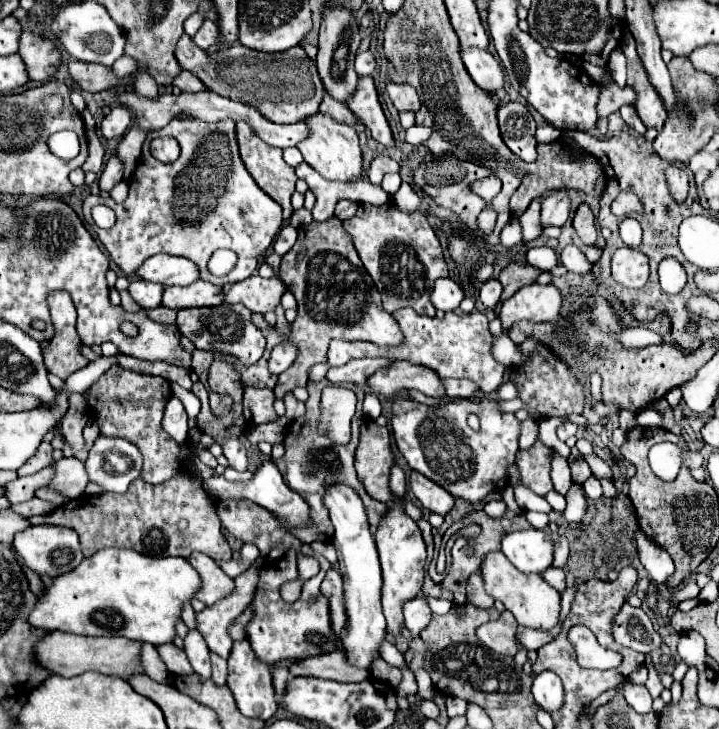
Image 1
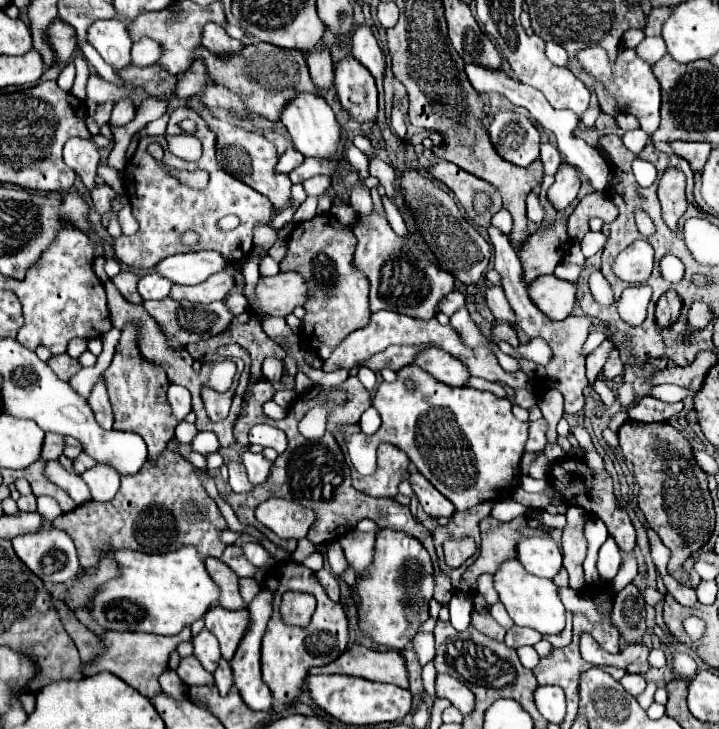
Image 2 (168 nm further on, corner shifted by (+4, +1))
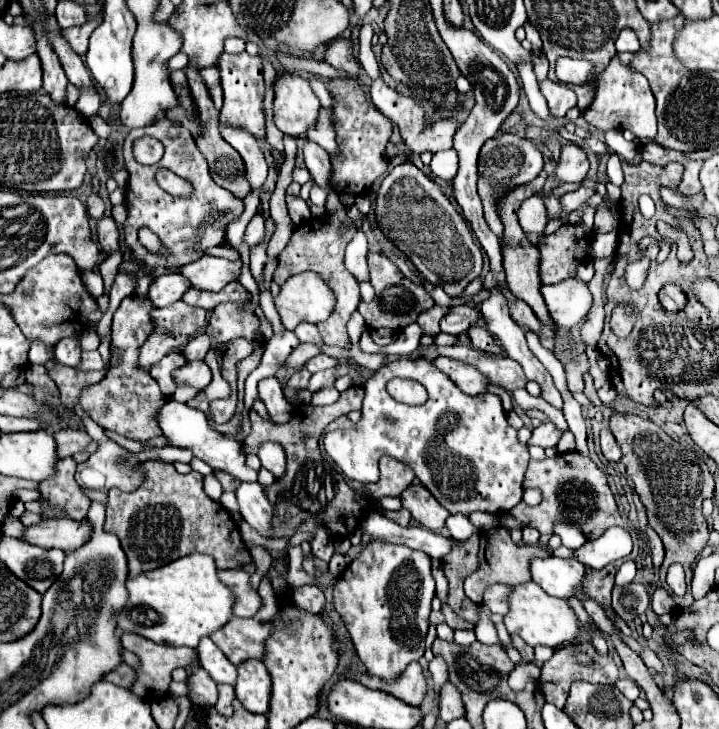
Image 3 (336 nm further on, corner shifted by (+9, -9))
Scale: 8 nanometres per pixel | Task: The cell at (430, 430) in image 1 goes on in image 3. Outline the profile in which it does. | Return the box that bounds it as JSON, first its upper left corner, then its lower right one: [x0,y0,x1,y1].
[324,358,528,516]

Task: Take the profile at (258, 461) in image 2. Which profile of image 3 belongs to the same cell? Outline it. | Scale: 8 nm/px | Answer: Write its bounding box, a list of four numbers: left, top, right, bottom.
[160,400,258,482]

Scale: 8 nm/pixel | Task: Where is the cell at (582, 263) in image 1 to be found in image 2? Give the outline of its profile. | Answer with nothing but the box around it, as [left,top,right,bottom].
[581,232,605,258]

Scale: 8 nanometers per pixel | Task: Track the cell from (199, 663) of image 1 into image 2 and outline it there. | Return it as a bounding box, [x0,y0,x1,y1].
[193,628,221,672]

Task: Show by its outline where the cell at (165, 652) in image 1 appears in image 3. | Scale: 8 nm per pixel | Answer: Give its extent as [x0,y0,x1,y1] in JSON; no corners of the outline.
[188,668,218,706]

